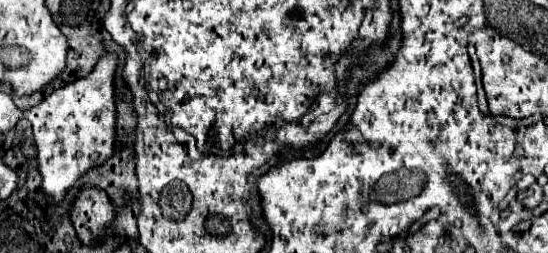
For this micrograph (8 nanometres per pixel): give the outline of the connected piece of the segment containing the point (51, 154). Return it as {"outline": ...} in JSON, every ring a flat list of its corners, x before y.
{"outline":[[116,55,102,57,94,71,70,85,56,89,40,105,24,111,34,127,38,147,38,171,42,173,42,187,58,203,66,189,72,187,90,167,104,163,114,153,114,71]]}

